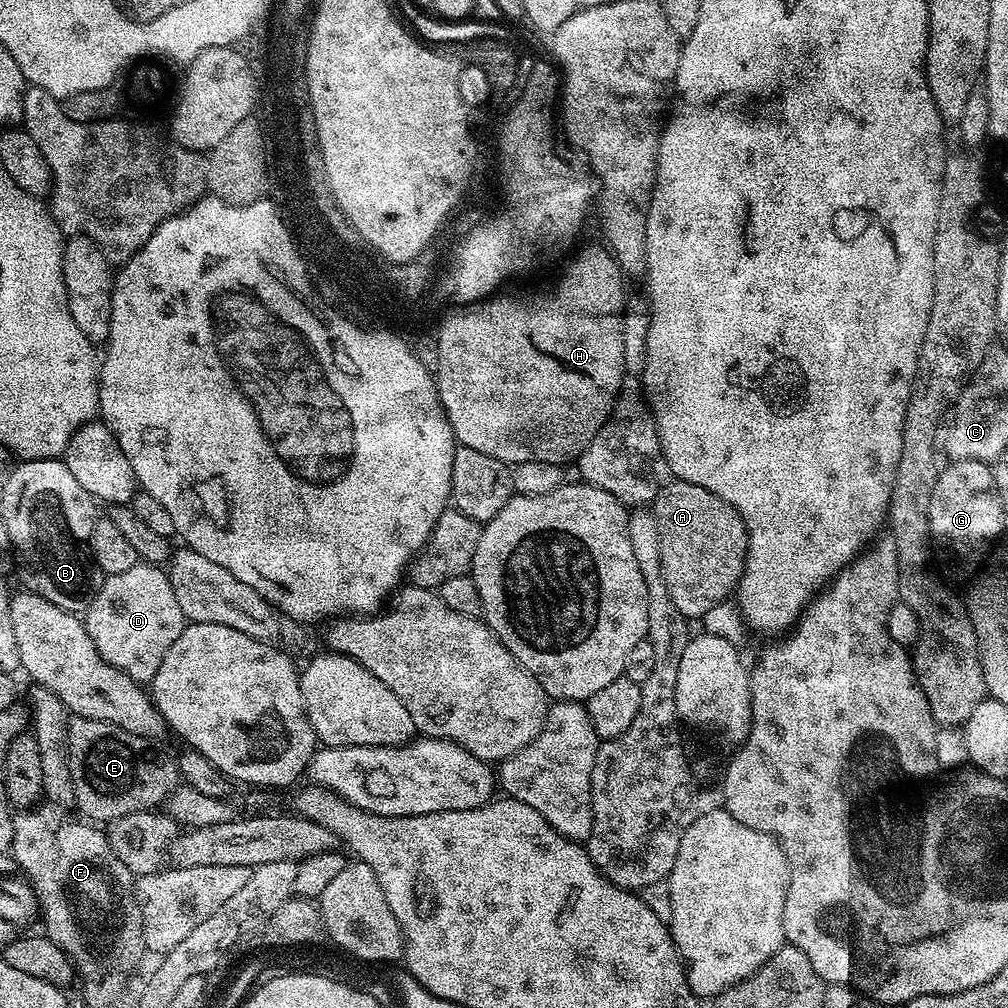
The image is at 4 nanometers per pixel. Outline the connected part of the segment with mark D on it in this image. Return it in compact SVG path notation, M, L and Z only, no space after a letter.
M137 562L122 574L104 576L82 619L100 657L141 686L158 674L166 650L178 642L178 634L186 627L167 571L161 565L145 562Z

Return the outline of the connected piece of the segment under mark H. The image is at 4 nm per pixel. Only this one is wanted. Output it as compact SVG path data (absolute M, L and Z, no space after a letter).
M607 247L584 248L568 264L568 269L560 276L556 289L549 296L528 304L525 308L516 308L516 304L508 296L493 295L479 303L471 303L461 307L453 316L444 320L440 333L435 333L438 344L438 368L435 370L436 393L440 396L440 404L444 407L446 418L450 422L452 432L456 436L457 445L470 450L482 450L482 454L490 454L490 458L498 458L509 466L526 462L527 460L548 460L552 464L564 462L567 456L575 457L580 449L591 440L612 412L620 384L626 375L623 366L622 324L621 317L626 311L624 304L624 283L626 277L621 272L615 256Z

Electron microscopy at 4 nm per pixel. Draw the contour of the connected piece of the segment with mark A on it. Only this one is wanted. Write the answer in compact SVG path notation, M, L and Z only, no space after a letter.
M675 478L660 487L650 511L658 522L666 590L683 616L703 618L706 610L725 603L735 593L744 573L744 555L748 552L744 520L718 494Z

